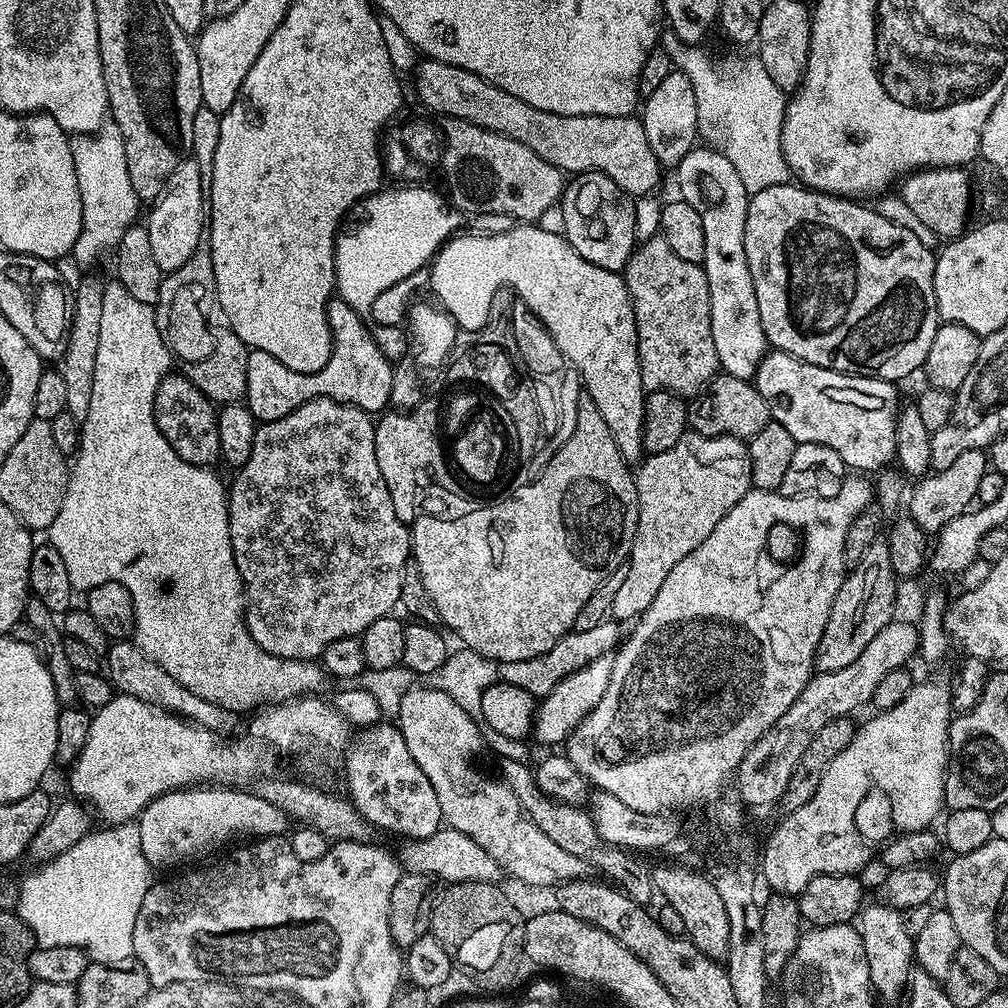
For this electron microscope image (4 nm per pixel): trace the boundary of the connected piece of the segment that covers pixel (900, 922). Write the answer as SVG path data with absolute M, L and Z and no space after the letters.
M886 902L869 903L859 915L858 931L866 953L873 991L886 1000L897 1000L903 995L912 973L915 959L915 939L906 931L903 913Z

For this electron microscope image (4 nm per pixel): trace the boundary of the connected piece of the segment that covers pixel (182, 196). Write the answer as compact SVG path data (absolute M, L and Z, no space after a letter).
M191 158L180 161L170 174L160 199L151 205L146 227L154 259L165 274L178 270L198 250L206 236L206 173Z

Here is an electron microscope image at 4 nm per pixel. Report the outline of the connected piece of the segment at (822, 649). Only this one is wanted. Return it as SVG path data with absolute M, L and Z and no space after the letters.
M883 539L876 540L874 546L870 546L870 550L866 550L866 554L862 554L860 561L845 575L842 586L834 598L834 606L830 606L830 618L826 622L826 630L822 630L822 638L816 651L814 661L816 672L833 672L842 670L842 666L850 666L850 662L854 662L854 658L858 658L858 654L866 650L866 645L874 639L874 634L878 634L878 630L882 630L893 620L895 612L892 611L896 608L896 583L898 577L890 566L888 545Z

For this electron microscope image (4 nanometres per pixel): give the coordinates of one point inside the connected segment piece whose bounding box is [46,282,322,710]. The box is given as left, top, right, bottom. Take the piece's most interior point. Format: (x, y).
(135, 512)

